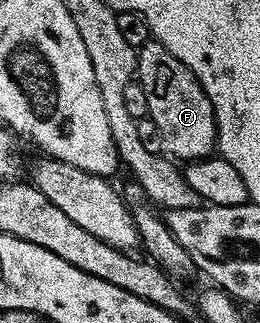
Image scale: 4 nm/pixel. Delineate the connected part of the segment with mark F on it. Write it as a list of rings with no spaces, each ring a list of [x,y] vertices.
[[[146,42],[137,51],[137,78],[143,81],[143,94],[147,97],[147,110],[171,150],[176,150],[184,160],[212,157],[217,146],[215,109],[203,86],[177,56],[173,56],[160,42]]]

